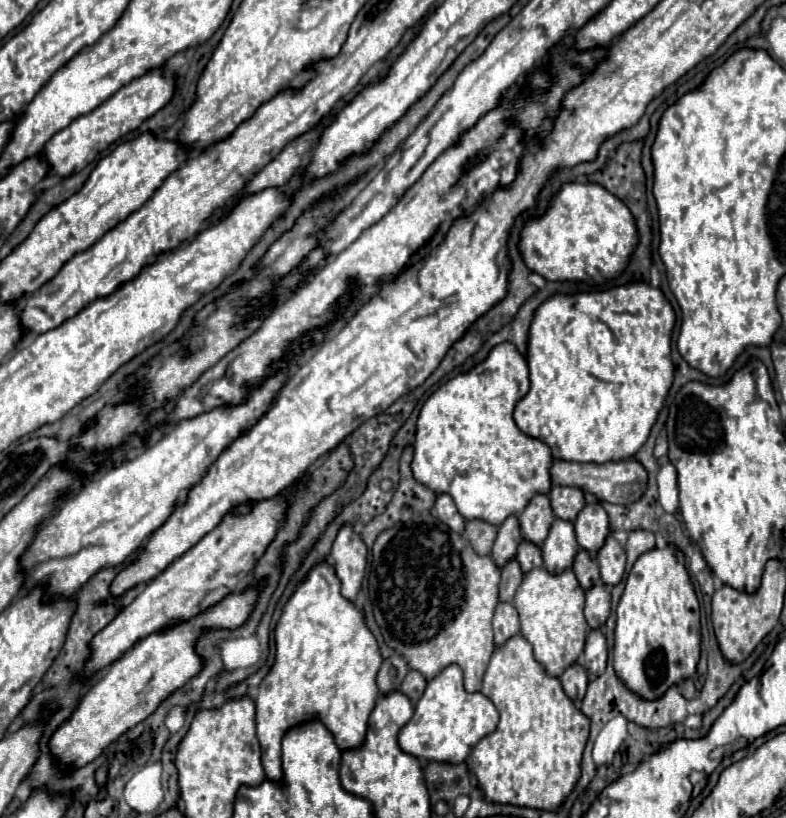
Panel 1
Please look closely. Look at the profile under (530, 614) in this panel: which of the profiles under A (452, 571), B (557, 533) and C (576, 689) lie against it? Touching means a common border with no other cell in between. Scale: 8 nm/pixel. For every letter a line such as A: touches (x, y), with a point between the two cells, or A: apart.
A: apart
B: touches (555, 573)
C: touches (567, 668)

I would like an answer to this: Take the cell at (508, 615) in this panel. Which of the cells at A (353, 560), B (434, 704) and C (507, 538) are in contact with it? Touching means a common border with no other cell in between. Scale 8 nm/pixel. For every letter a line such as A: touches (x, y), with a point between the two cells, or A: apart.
A: apart
B: apart
C: apart

